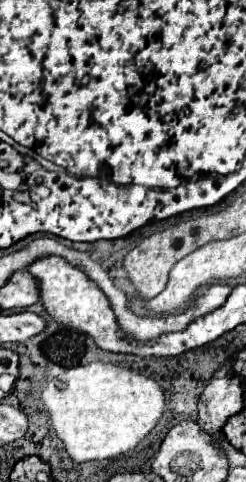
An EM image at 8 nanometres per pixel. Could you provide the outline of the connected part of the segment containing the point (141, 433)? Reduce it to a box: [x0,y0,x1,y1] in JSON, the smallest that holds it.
[42,362,164,462]

